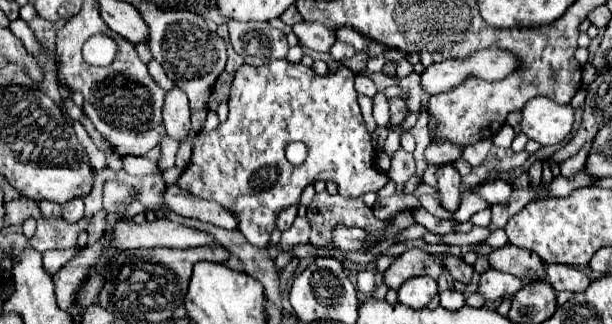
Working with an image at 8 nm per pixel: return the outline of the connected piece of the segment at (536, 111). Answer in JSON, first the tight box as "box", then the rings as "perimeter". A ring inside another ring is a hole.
{"box":[521,98,573,146],"perimeter":[[[533,98],[521,110],[521,132],[541,146],[559,144],[573,128],[573,108],[557,106],[549,98]]]}

